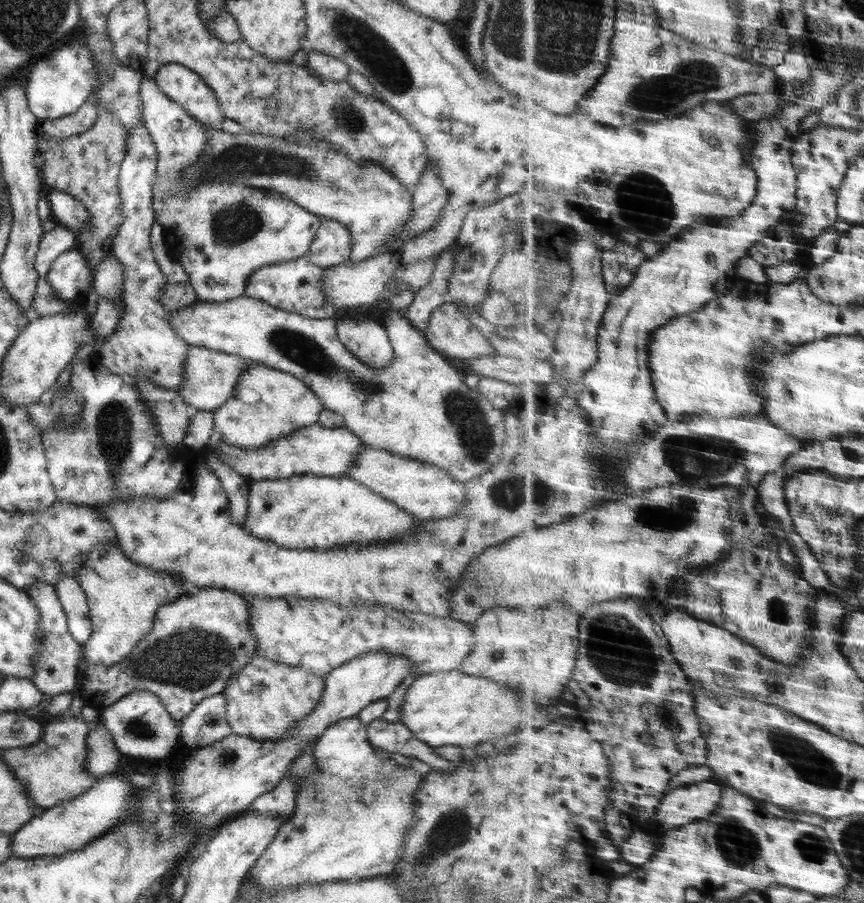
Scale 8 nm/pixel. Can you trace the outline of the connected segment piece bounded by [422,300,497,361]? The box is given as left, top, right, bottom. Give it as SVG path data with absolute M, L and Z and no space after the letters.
M449 300L433 311L428 327L422 331L422 334L428 345L445 357L469 361L472 358L497 354L480 330L457 308L457 304Z

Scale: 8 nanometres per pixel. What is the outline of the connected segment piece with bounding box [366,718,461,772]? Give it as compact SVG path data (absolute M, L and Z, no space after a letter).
M382 718L369 722L366 734L372 746L378 746L390 753L414 757L425 769L454 772L461 763L461 761L450 762L450 760L441 759L433 747L426 741L418 739L412 731Z

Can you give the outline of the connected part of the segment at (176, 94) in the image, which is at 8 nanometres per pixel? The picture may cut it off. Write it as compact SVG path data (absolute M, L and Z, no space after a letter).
M168 62L155 73L153 79L167 98L177 102L202 125L220 129L224 114L210 86L196 72L182 64Z

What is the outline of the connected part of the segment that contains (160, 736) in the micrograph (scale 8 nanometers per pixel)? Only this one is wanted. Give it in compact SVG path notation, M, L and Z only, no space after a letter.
M129 692L114 704L101 709L101 712L102 722L106 730L112 734L118 752L128 759L158 760L173 755L174 748L178 746L179 723L166 712L162 702L152 692Z

